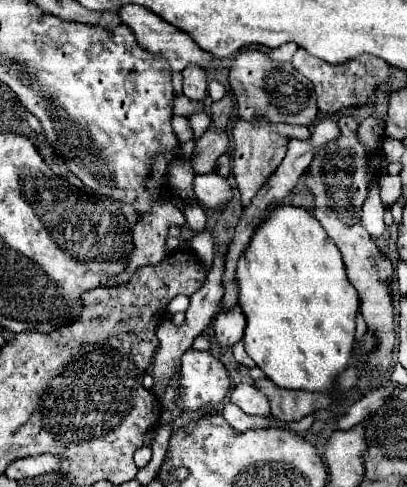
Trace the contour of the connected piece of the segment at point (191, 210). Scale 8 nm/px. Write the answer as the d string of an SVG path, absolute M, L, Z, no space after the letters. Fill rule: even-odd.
M185 206L183 208L183 214L185 214L185 219L189 230L193 234L199 234L205 230L205 220L207 220L207 214L199 208L199 206Z

